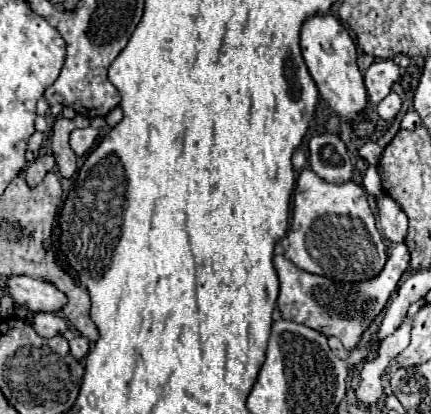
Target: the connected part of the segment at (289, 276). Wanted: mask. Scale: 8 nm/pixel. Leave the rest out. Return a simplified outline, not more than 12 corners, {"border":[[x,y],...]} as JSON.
{"border":[[405,243],[383,271],[333,281],[275,255],[283,319],[351,351],[409,265]]}

